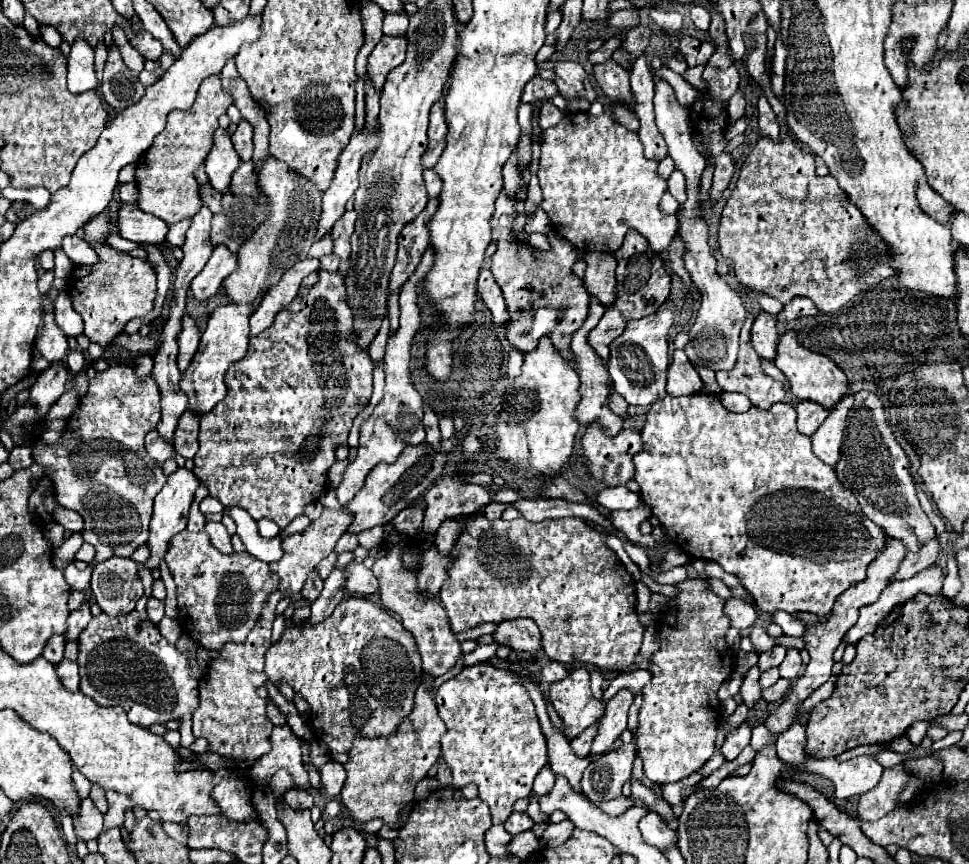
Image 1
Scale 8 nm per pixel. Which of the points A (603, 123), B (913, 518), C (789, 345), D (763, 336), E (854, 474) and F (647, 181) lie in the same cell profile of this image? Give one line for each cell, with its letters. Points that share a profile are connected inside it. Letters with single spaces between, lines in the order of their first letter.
A F
B E
C
D

